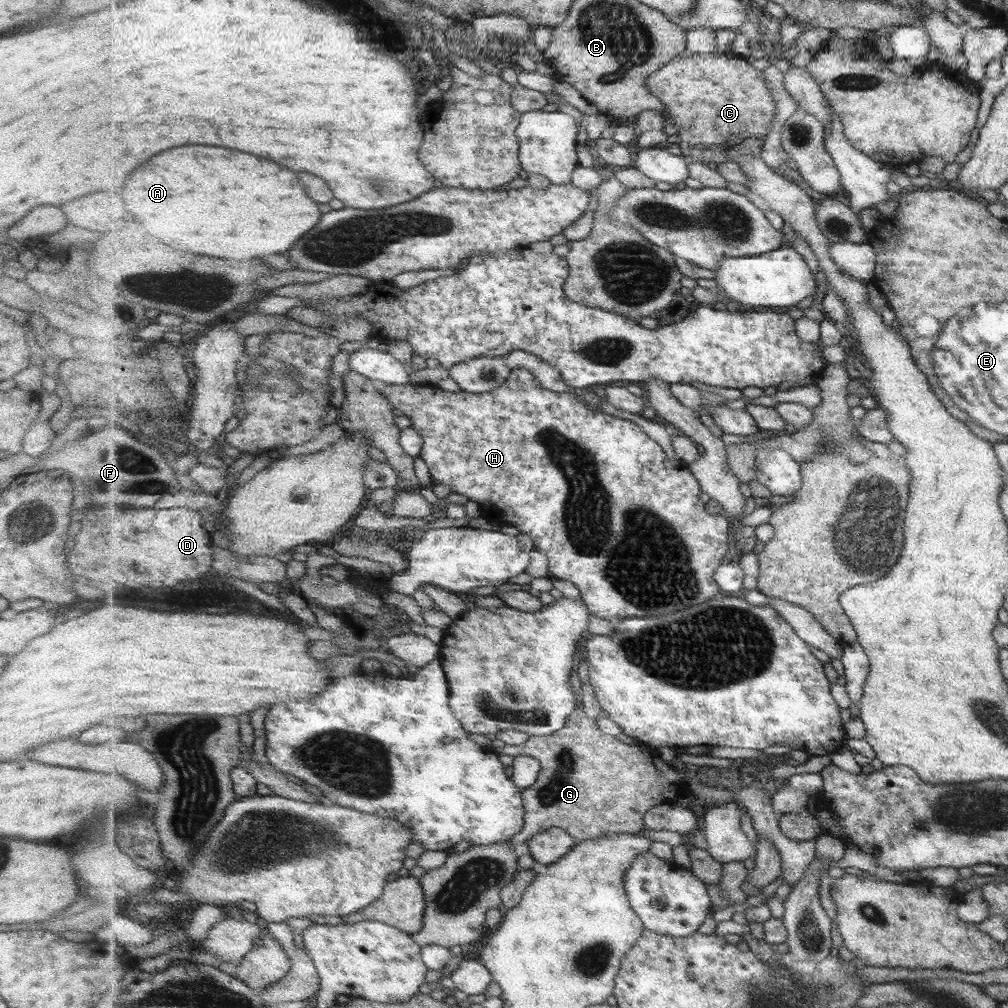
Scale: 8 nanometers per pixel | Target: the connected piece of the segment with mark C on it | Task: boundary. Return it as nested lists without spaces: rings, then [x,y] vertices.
[[[685,49],[663,68],[650,74],[646,86],[663,105],[667,106],[667,116],[678,131],[676,135],[680,139],[678,145],[682,155],[690,162],[708,162],[716,166],[728,162],[731,160],[727,157],[729,148],[746,137],[762,139],[765,144],[777,116],[776,96],[772,93],[764,71],[753,66],[747,58],[732,53],[717,52],[704,57]]]

